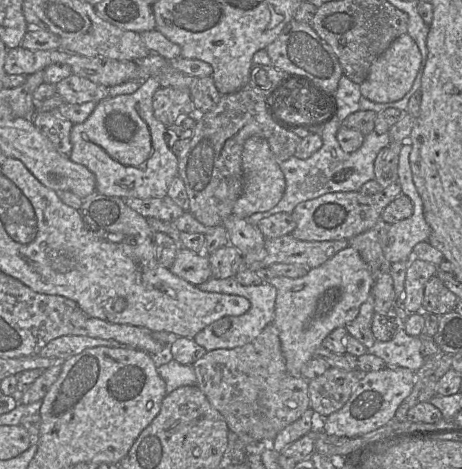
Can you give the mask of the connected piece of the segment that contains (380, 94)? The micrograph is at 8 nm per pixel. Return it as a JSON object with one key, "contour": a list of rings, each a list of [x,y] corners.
{"contour":[[[407,33],[401,35],[374,60],[367,78],[360,84],[361,95],[376,103],[390,103],[402,99],[413,86],[421,60],[416,42]]]}

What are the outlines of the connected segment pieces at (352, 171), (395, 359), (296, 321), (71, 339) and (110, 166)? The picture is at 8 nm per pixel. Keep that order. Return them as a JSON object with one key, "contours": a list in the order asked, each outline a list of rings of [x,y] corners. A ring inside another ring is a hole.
{"contours":[[[[335,117],[331,122],[320,129],[322,146],[307,159],[299,159],[295,156],[279,163],[286,186],[285,192],[276,206],[265,212],[254,213],[246,220],[256,225],[261,219],[273,214],[286,212],[292,213],[300,203],[317,198],[332,192],[357,192],[361,186],[374,179],[374,161],[379,151],[390,144],[388,132],[377,134],[374,130],[364,136],[364,141],[356,151],[344,152],[336,138],[338,130],[342,127],[341,122]]],[[[397,330],[389,341],[376,340],[368,352],[383,359],[387,367],[405,367],[414,372],[425,362],[420,337],[411,336],[405,330]]],[[[348,246],[320,266],[310,269],[306,275],[300,278],[277,276],[264,282],[274,286],[277,291],[272,324],[277,328],[287,369],[292,375],[301,375],[303,365],[314,356],[326,336],[335,328],[345,326],[357,317],[360,306],[371,293],[374,277],[358,251]]],[[[66,335],[48,342],[39,352],[38,356],[46,358],[68,359],[85,349],[97,346],[123,348],[126,345],[113,339],[92,338],[89,336]]],[[[147,78],[133,94],[108,97],[100,101],[83,123],[73,125],[70,132],[72,150],[69,158],[93,173],[97,193],[121,199],[154,199],[167,195],[171,182],[178,176],[178,157],[168,146],[167,127],[153,114],[153,95],[160,87],[158,80]]]]}

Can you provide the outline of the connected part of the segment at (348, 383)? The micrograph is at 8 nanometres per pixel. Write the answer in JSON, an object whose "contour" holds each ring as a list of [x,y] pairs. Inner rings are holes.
{"contour":[[[329,367],[324,374],[309,380],[310,408],[316,413],[316,418],[326,418],[339,410],[356,388],[361,374],[358,370]]]}

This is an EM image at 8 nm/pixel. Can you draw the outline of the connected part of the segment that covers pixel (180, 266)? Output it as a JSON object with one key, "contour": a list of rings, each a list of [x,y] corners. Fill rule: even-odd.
{"contour":[[[179,248],[170,271],[183,280],[197,286],[212,277],[208,256]]]}

